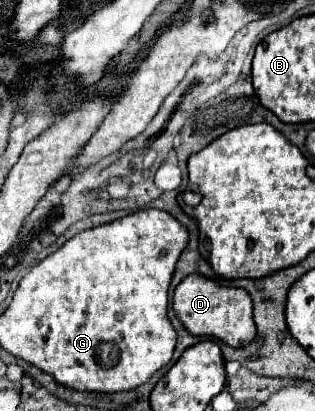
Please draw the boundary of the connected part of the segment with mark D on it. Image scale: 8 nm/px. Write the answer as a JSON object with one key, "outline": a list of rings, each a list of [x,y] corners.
{"outline":[[[193,273],[181,281],[175,289],[173,307],[181,319],[181,323],[189,329],[189,333],[199,337],[217,337],[231,347],[249,345],[255,337],[255,321],[253,321],[253,301],[245,289],[225,287],[215,283],[209,277]]]}

